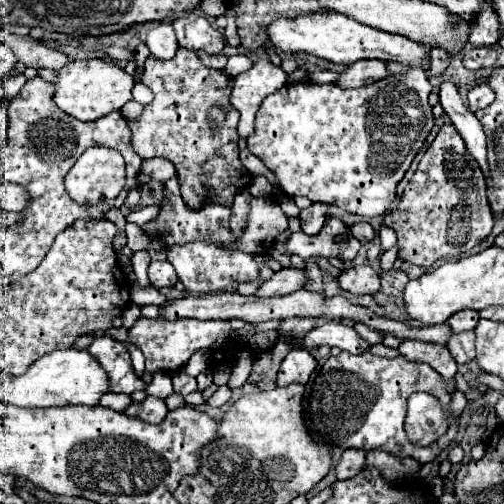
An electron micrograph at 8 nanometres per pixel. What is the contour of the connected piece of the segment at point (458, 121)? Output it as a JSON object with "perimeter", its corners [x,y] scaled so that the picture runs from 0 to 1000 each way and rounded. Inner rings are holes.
{"perimeter":[[[897,165],[873,169],[873,208],[881,212],[897,248],[921,276],[929,304],[937,304],[937,312],[948,319],[964,363],[976,367],[976,351],[968,351],[968,300],[964,300],[960,256],[956,256],[952,240],[944,236],[944,228],[929,212],[921,212],[909,177]]]}

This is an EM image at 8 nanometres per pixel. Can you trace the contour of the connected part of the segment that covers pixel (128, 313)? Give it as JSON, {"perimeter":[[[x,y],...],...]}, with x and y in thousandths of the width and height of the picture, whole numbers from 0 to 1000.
{"perimeter":[[[258,601],[258,609],[250,609],[246,621],[242,621],[242,645],[246,645],[246,649],[262,649],[262,641],[266,641],[274,629],[278,629],[278,605]]]}

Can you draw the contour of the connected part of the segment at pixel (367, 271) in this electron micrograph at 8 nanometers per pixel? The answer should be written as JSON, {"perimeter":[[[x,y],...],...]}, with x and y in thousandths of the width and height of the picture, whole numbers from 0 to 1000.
{"perimeter":[[[706,526],[679,538],[671,562],[683,577],[702,585],[742,585],[754,573],[754,546],[734,526]]]}

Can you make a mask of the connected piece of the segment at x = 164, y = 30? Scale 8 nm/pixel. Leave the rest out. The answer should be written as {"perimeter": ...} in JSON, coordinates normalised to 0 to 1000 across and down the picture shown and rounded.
{"perimeter":[[[317,46],[302,62],[294,62],[286,85],[306,113],[345,113],[353,97],[353,81],[337,46]]]}

